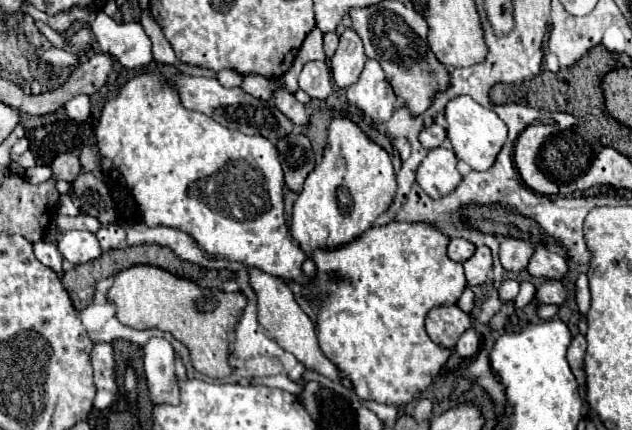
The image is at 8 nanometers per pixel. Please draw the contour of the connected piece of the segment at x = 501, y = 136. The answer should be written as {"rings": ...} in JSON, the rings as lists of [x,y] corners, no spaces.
{"rings":[[[470,95],[450,99],[444,115],[446,115],[446,121],[448,121],[446,133],[448,133],[448,139],[452,143],[456,157],[466,161],[476,171],[486,171],[494,163],[498,151],[502,149],[502,145],[506,141],[508,129],[506,129],[504,121],[492,109],[478,105]]]}

